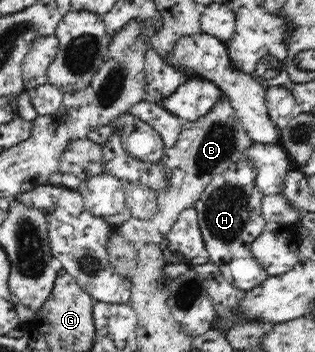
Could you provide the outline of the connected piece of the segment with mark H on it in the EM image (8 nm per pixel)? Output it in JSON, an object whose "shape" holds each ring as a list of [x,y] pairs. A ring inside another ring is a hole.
{"shape":[[[247,157],[230,165],[228,170],[214,175],[200,198],[190,204],[196,209],[196,218],[207,253],[208,263],[214,264],[224,279],[235,288],[246,292],[259,286],[269,277],[264,266],[251,254],[251,245],[264,231],[268,222],[262,216],[263,194],[256,188],[256,170]]]}

